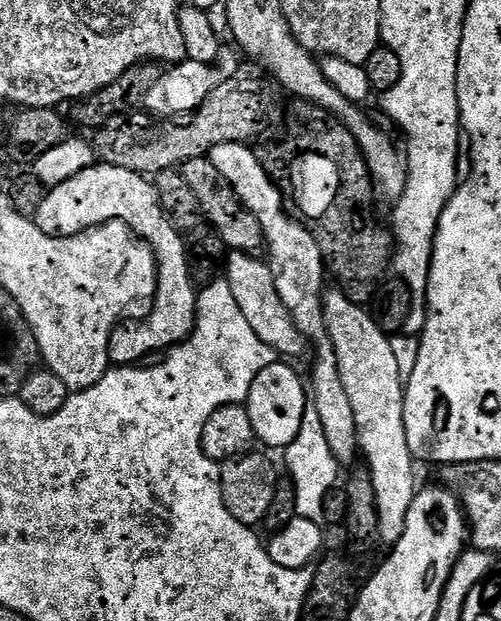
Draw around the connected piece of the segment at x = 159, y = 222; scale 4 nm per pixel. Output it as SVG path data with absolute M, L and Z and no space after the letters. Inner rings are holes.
M97 162L91 168L74 174L74 178L55 185L42 202L38 217L40 229L51 236L77 236L111 220L130 225L138 236L152 245L152 252L156 255L158 287L151 305L152 316L145 320L132 320L129 324L117 323L112 332L111 363L136 366L147 361L144 359L151 352L163 353L183 344L196 329L198 285L192 278L190 248L184 245L181 229L173 226L172 219L160 207L155 183L141 173Z

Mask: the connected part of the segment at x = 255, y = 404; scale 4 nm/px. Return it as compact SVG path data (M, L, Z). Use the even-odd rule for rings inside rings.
M272 362L265 363L264 367L260 369L259 372L255 373L252 378L252 384L249 388L246 390L246 407L248 410L248 413L250 414L250 420L254 422L254 430L256 431L256 439L259 441L261 445L265 449L268 448L279 448L279 450L285 450L290 446L291 443L294 442L296 438L298 438L299 431L302 430L303 426L303 416L306 414L308 409L310 408L310 392L309 389L306 387L306 380L304 377L304 380L302 377L299 376L298 373L295 372L294 369L291 368L291 363L288 362L280 362L284 364L272 364Z

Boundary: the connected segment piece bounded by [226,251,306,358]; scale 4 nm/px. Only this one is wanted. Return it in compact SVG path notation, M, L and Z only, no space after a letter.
M233 251L227 257L226 279L232 288L234 300L238 302L238 308L242 310L242 314L246 314L246 322L250 322L250 326L254 326L254 334L258 334L258 338L262 338L262 342L266 346L270 346L273 353L281 352L284 355L281 357L284 358L300 356L304 352L306 337L303 332L298 330L290 310L286 308L278 294L275 271L267 263L264 265L262 261L256 259L260 258L238 251Z

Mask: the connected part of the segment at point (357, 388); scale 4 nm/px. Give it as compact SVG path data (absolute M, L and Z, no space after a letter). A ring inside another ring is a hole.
M339 291L324 293L324 324L336 351L342 384L354 406L359 451L368 459L366 467L374 482L380 527L378 536L385 540L385 545L391 546L400 541L402 530L406 530L407 515L418 491L418 464L408 445L404 421L406 377L399 373L389 333L380 327L379 319L373 313L371 316L365 305L357 304L347 291Z

